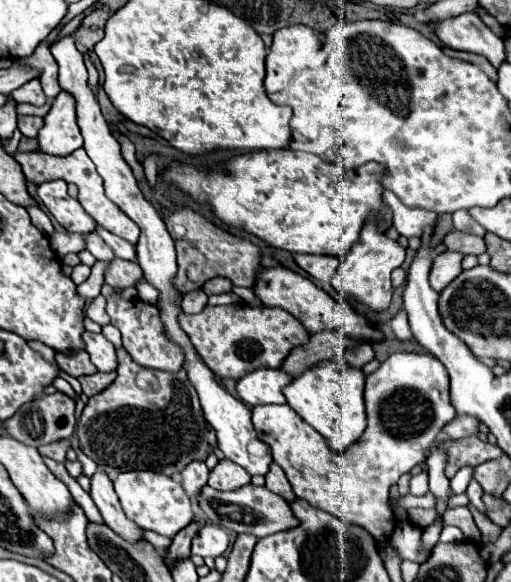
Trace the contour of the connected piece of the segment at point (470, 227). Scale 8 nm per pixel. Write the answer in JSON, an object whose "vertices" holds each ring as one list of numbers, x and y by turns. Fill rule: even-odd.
{"vertices":[[456,210,452,214,454,218,454,228,460,230,460,232,472,232,472,234,478,234,478,236,484,236,486,230,468,214,468,210]]}

